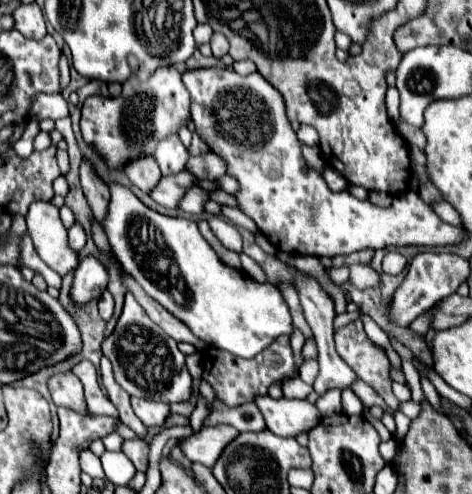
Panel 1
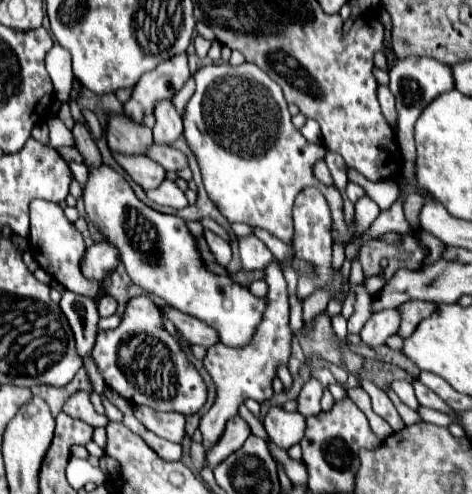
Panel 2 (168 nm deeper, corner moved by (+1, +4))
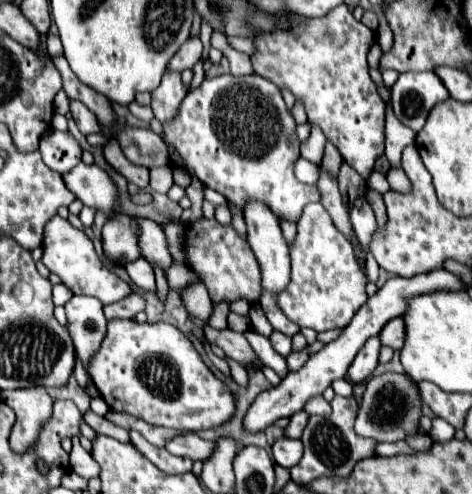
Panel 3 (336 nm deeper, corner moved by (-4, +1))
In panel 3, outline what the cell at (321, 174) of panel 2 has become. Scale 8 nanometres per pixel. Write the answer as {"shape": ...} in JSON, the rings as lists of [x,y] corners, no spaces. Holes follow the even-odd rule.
{"shape":[[[300,158],[296,162],[296,178],[300,178],[300,182],[304,184],[316,184],[320,178],[320,168],[316,164],[312,164],[306,158]]]}

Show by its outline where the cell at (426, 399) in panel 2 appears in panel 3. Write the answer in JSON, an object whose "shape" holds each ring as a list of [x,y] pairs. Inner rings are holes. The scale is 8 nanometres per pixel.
{"shape":[[[436,416],[436,418],[432,420],[430,436],[432,440],[436,440],[436,442],[446,442],[446,440],[452,440],[452,438],[454,438],[454,428],[452,428],[448,422],[444,422],[444,418],[438,418],[438,416]]]}

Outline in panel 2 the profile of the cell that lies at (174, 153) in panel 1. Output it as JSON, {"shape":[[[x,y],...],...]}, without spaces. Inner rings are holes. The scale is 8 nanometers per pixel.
{"shape":[[[161,99],[155,103],[155,127],[153,127],[153,139],[155,143],[173,143],[183,133],[181,115],[177,113],[171,99]]]}

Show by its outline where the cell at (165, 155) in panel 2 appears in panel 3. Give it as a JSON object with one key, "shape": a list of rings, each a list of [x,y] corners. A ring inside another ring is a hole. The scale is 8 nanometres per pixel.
{"shape":[[[126,128],[126,130],[118,132],[116,138],[122,146],[124,156],[130,162],[134,162],[138,166],[146,166],[146,168],[172,166],[164,140],[158,134],[154,134],[152,130]]]}

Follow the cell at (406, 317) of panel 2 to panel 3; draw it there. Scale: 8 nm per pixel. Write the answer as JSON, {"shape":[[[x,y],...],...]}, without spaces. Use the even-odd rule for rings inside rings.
{"shape":[[[398,316],[398,318],[392,318],[388,322],[388,326],[384,326],[384,330],[380,332],[380,338],[382,338],[382,344],[384,346],[390,346],[394,350],[400,350],[404,346],[404,338],[406,338],[406,324],[404,324],[404,318]]]}

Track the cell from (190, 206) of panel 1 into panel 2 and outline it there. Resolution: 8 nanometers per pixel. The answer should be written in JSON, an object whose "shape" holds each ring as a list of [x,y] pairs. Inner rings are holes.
{"shape":[[[163,181],[157,189],[147,191],[147,197],[149,197],[153,203],[167,205],[167,207],[173,207],[173,209],[183,209],[183,207],[187,207],[185,193],[183,193],[173,181]]]}

